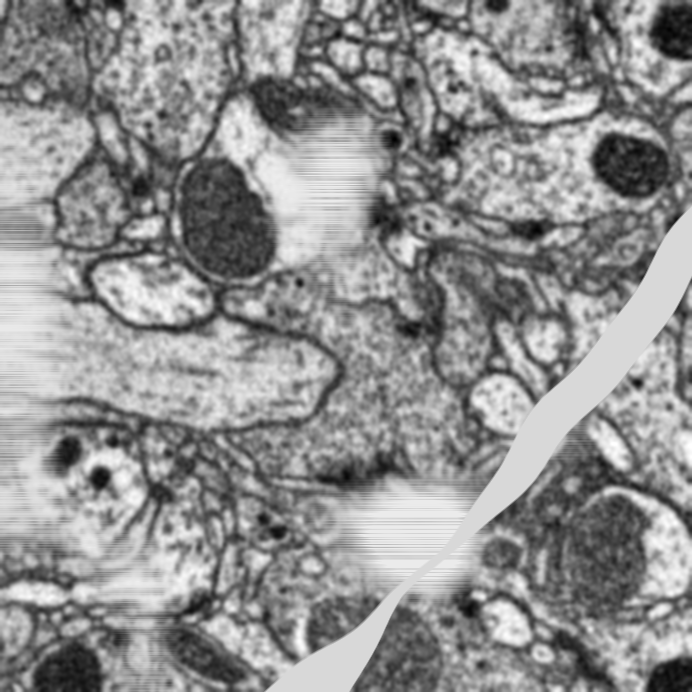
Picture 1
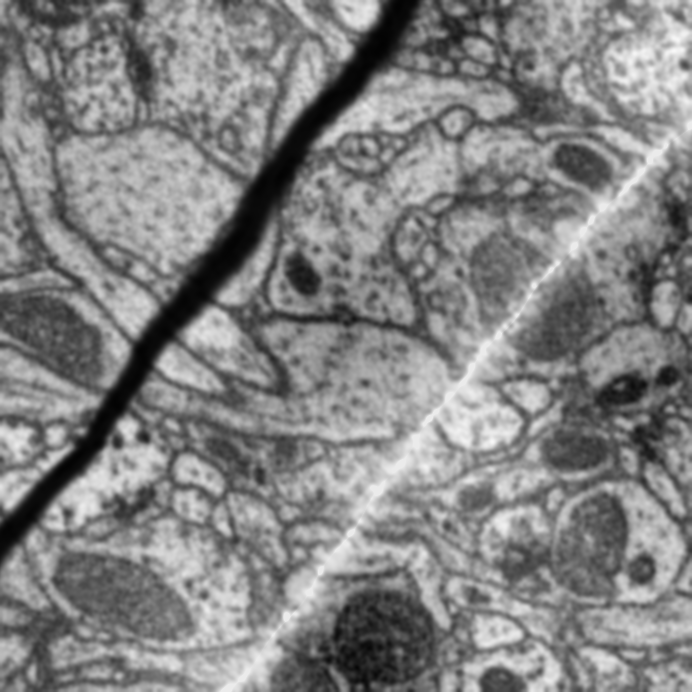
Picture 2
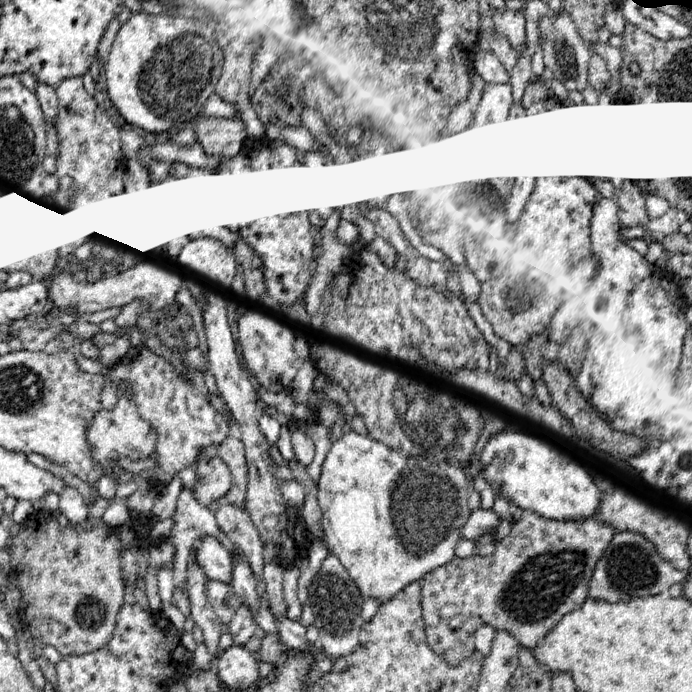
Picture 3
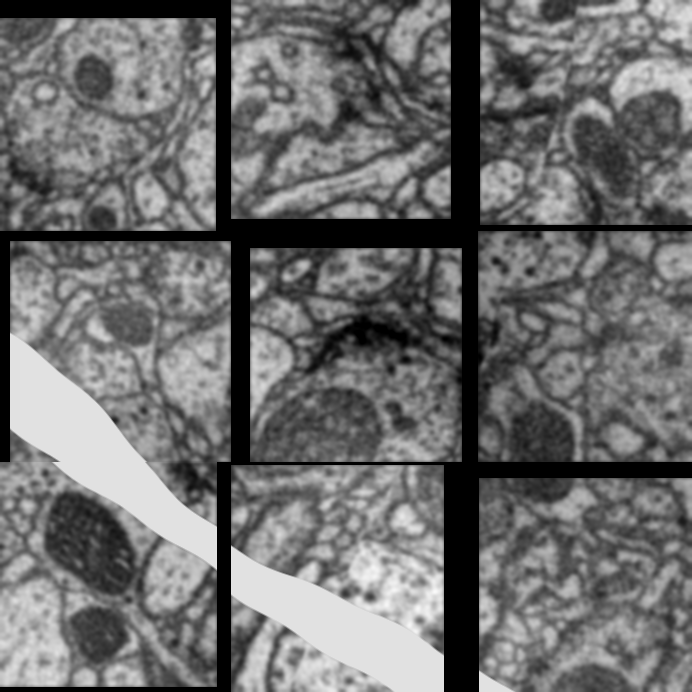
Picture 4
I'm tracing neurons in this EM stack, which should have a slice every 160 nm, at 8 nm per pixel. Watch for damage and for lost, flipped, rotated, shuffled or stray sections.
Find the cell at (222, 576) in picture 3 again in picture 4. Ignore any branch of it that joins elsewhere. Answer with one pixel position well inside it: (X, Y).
(151, 200)

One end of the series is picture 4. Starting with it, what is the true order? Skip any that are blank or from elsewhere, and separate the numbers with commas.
4, 3, 1, 2

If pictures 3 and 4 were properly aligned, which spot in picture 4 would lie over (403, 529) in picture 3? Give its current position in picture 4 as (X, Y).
(197, 397)

